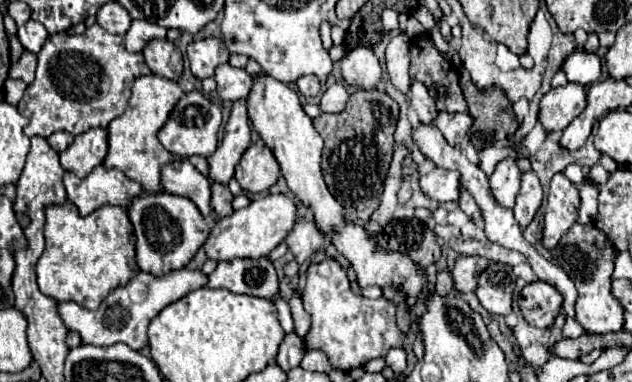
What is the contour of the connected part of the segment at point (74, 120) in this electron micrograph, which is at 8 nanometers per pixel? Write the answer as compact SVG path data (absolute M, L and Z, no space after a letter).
M93 24L87 28L85 34L71 36L71 34L53 34L47 38L45 46L37 54L39 64L35 72L33 84L25 90L23 100L17 104L19 112L29 120L29 126L25 128L25 134L31 136L43 136L49 138L57 130L65 130L69 134L81 134L89 128L107 126L113 118L121 116L127 108L127 102L131 98L131 86L139 76L151 74L151 68L145 64L143 54L131 54L125 50L123 36L115 36L107 30L103 30L99 24Z

